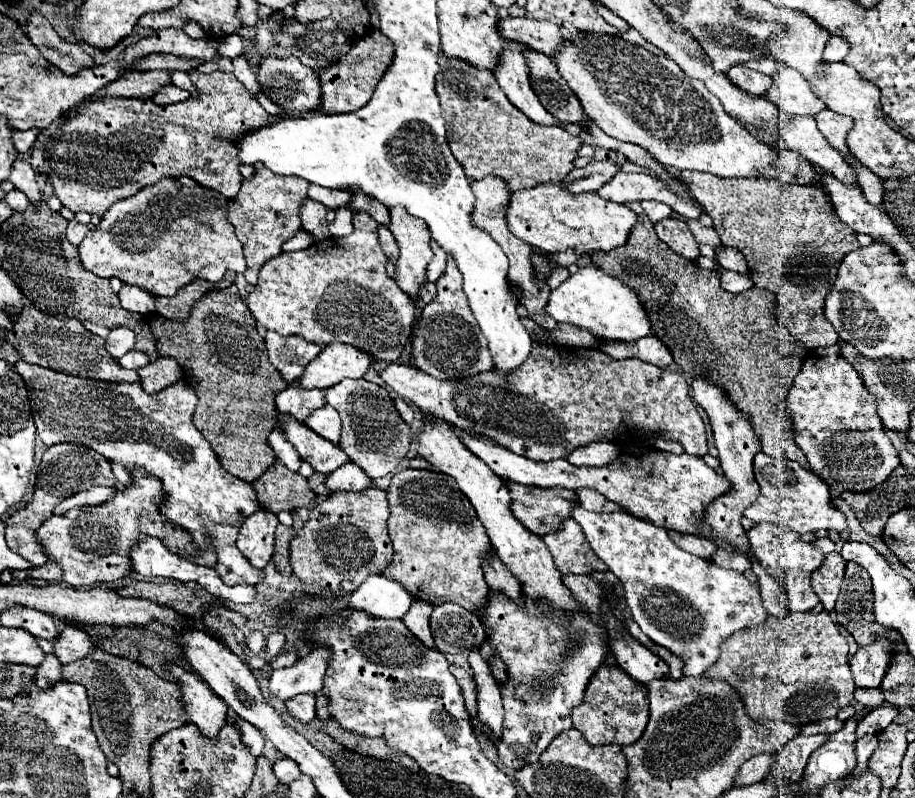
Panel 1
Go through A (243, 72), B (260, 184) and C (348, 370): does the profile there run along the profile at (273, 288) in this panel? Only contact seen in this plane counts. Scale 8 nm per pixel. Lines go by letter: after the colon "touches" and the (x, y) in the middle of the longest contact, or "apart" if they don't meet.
A: apart
B: touches (263, 264)
C: touches (352, 346)

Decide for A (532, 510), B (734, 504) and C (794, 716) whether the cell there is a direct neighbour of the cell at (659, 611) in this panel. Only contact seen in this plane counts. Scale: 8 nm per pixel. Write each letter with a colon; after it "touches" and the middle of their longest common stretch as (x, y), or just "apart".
A: touches (571, 509)
B: touches (727, 568)
C: touches (729, 636)

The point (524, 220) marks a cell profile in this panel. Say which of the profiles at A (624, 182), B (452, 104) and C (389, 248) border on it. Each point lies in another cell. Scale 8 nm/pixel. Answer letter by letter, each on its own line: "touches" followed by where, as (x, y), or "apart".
A: touches (608, 199)
B: touches (536, 185)
C: apart

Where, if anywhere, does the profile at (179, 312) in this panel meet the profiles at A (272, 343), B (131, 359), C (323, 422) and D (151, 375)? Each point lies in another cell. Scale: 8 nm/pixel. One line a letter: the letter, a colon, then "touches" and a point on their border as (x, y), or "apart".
A: apart
B: apart
C: apart
D: apart

